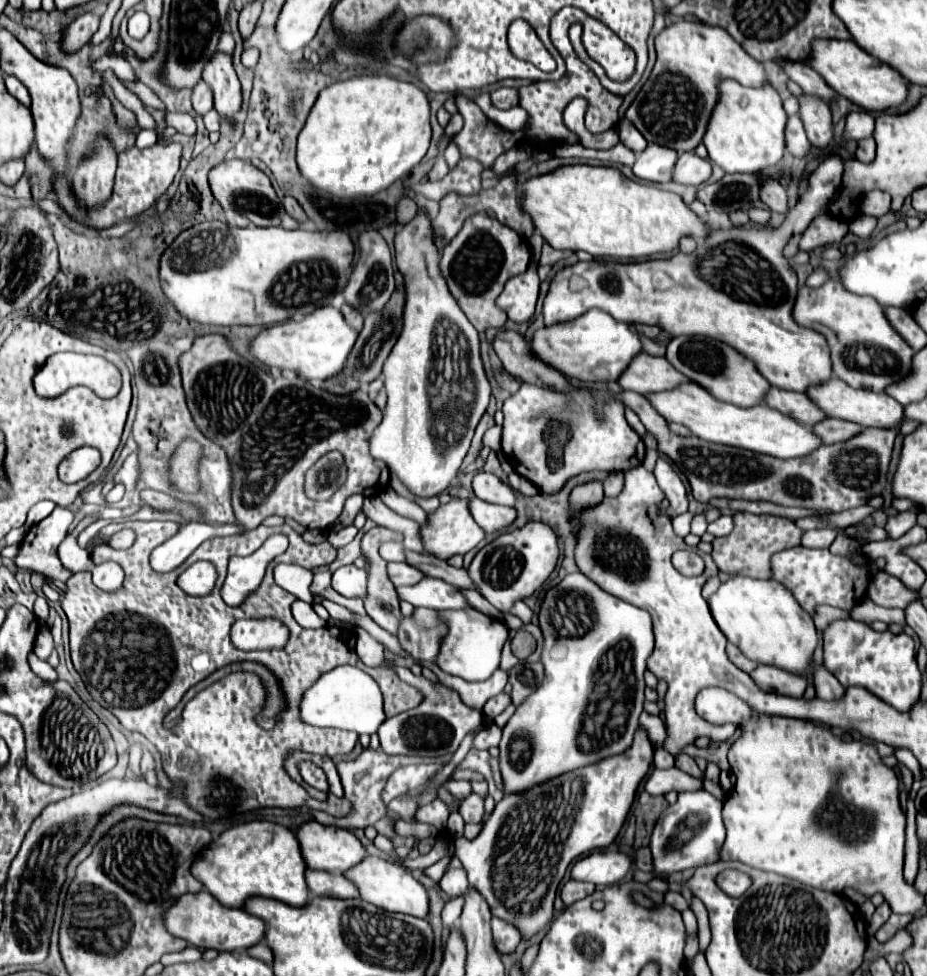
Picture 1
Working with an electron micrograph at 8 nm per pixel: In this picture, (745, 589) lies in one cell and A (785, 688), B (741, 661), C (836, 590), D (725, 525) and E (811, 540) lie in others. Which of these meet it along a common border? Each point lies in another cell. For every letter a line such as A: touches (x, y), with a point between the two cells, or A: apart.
A: touches (782, 668)
B: touches (743, 652)
C: touches (793, 595)
D: apart
E: apart

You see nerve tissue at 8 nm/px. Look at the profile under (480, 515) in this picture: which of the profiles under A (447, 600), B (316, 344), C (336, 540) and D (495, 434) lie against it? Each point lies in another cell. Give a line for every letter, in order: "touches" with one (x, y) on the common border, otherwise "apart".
A: apart
B: apart
C: apart
D: apart

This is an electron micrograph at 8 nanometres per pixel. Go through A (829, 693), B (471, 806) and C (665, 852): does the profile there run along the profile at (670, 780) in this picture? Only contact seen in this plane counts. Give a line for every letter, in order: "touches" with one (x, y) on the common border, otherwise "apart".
A: apart
B: apart
C: touches (690, 789)

